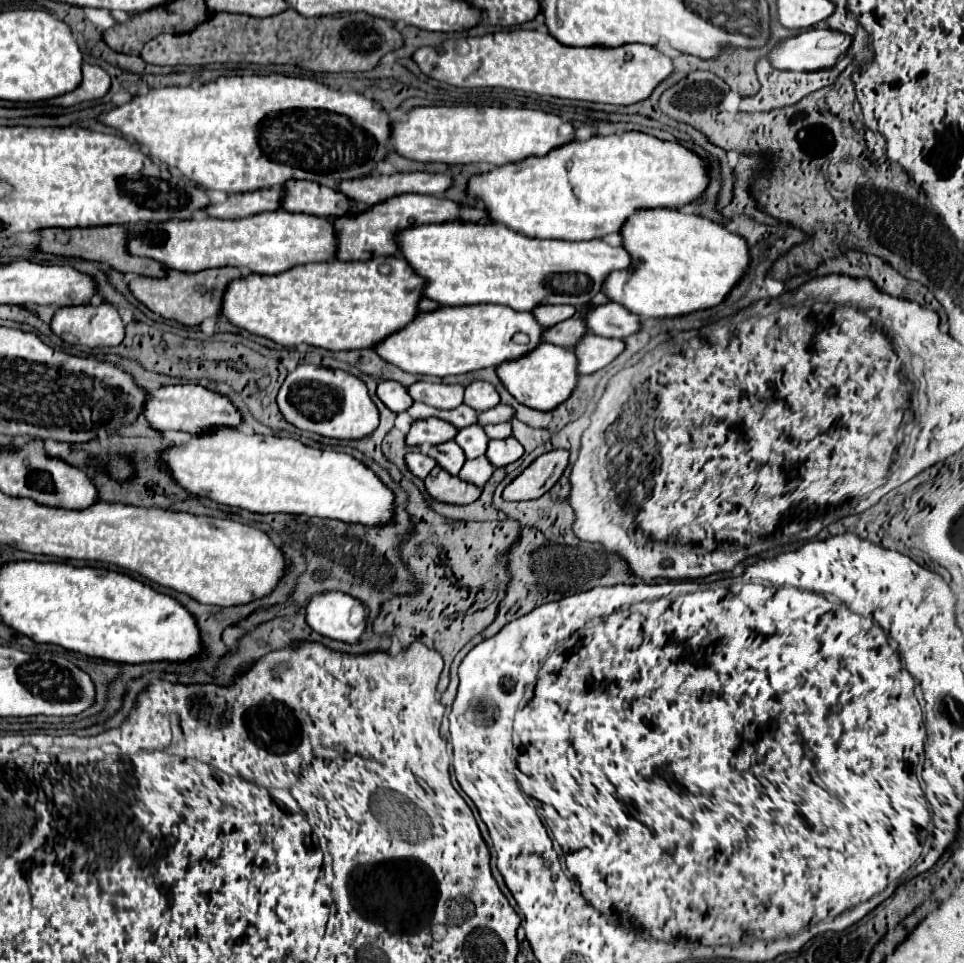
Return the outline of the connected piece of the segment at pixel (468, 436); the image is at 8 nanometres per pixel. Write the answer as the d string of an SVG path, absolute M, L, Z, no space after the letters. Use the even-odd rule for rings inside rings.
M472 425L472 427L460 429L458 435L454 437L454 441L462 447L462 451L466 453L466 459L476 459L486 453L490 439L480 425Z

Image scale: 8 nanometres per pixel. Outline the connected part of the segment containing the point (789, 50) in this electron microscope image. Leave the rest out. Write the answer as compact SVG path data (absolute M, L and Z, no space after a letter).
M808 29L796 37L784 39L768 55L774 67L788 71L832 69L850 49L852 37L832 29Z

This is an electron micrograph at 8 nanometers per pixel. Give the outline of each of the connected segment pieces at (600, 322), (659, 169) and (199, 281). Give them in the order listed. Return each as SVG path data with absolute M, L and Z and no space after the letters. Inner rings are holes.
M606 303L594 309L588 309L584 315L588 329L594 335L602 337L614 337L614 339L624 339L642 329L642 317L636 313L630 313L626 307L618 303Z
M628 131L622 135L606 135L606 137L590 137L588 141L576 141L576 143L568 143L568 147L560 147L560 151L552 151L552 155L544 155L544 159L540 157L532 157L532 159L524 159L524 163L508 163L508 167L498 167L494 171L476 175L470 179L468 185L468 195L478 197L484 207L490 213L490 219L496 223L502 223L518 233L524 233L528 237L542 237L542 239L566 239L566 241L588 241L588 239L598 239L610 233L620 233L626 219L638 211L638 209L658 209L658 207L668 207L668 209L680 209L688 203L696 203L704 197L706 187L710 183L710 163L708 159L702 159L700 155L696 155L694 151L690 151L688 147L680 145L680 143L670 143L670 141L660 141L652 135L646 133L638 133L638 131Z
M222 267L222 269L208 269L200 273L178 273L168 269L166 279L152 279L152 277L138 277L130 281L130 289L150 311L162 315L164 319L180 321L182 325L200 325L204 319L220 317L222 315L222 297L232 279L240 279L244 273L236 267Z

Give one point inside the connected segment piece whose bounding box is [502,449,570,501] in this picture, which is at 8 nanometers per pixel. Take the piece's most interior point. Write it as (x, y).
(538, 478)

